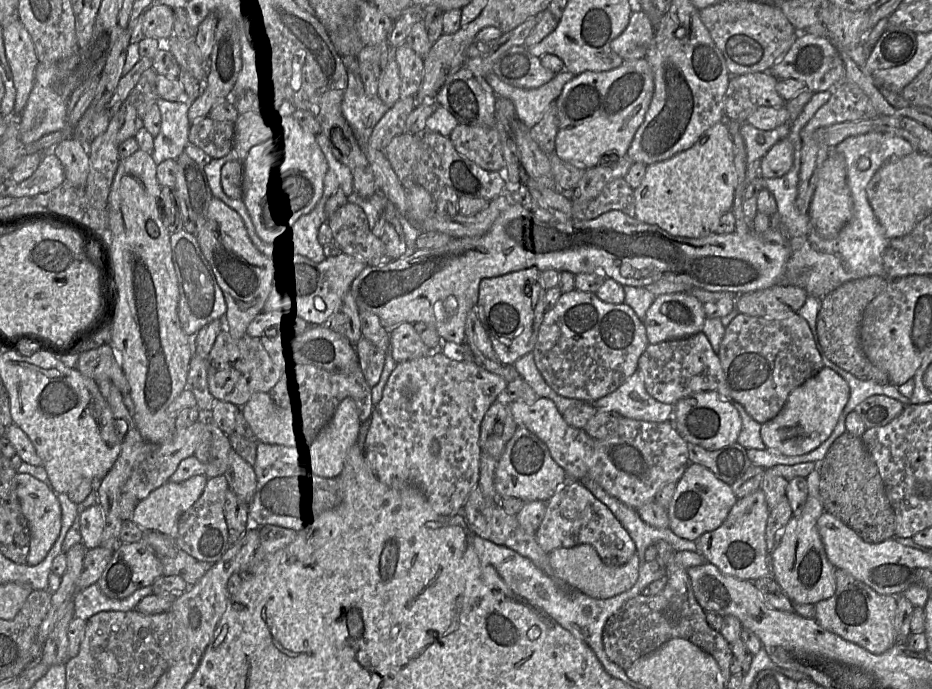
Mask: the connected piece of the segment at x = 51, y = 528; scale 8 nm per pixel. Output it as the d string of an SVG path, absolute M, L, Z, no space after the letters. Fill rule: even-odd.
M18 473L16 482L21 509L30 528L30 548L27 564L34 566L44 560L60 534L62 526L61 506L56 492L30 474Z

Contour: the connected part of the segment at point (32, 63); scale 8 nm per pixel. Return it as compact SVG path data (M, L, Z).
M17 17L5 22L2 35L5 55L16 88L14 115L20 115L32 91L39 60L28 31Z

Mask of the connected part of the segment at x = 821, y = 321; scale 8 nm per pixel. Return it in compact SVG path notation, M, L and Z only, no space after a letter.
M870 276L845 282L821 299L816 328L826 357L838 367L861 380L872 380L881 385L890 383L886 372L874 365L861 346L859 329L866 306L886 287L887 279Z

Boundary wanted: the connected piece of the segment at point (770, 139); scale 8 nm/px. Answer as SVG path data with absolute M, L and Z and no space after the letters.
M790 122L771 130L762 130L748 123L742 124L740 134L745 144L747 166L757 158L763 158L774 144L788 138L791 127Z

